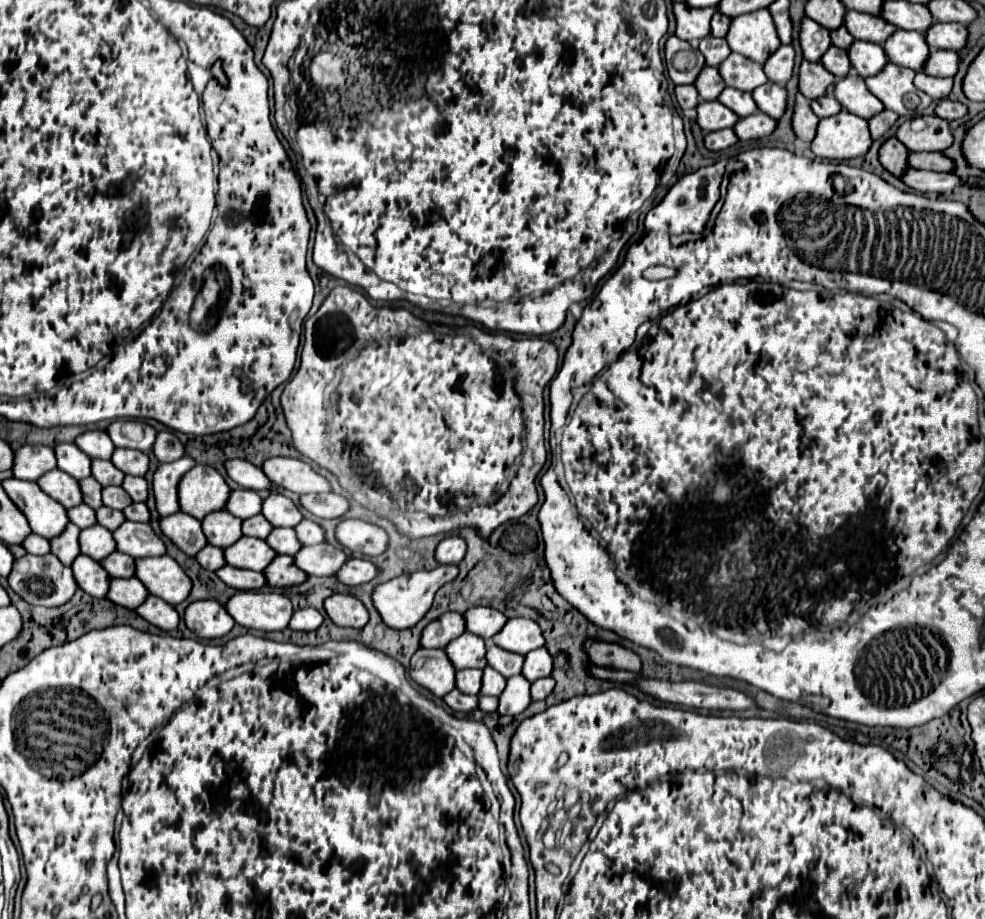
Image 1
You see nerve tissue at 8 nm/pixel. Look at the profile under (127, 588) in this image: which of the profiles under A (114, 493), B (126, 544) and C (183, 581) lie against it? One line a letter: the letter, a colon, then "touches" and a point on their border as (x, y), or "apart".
A: apart
B: apart
C: touches (142, 584)

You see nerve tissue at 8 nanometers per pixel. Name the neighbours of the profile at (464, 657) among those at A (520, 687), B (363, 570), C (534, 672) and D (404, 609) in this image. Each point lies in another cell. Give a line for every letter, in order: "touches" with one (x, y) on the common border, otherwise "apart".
A: apart
B: apart
C: apart
D: apart

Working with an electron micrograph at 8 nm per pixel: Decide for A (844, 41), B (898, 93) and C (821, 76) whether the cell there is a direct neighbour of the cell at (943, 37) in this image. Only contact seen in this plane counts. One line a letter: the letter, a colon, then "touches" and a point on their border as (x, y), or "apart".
A: apart
B: apart
C: apart

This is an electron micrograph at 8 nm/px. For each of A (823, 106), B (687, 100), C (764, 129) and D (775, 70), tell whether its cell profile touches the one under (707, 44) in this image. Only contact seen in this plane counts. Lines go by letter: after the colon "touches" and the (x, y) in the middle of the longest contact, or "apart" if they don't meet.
A: apart
B: apart
C: apart
D: apart

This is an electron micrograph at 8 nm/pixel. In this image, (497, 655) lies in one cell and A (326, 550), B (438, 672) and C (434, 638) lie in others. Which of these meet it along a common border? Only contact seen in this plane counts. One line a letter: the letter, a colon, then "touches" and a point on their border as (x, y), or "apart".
A: apart
B: apart
C: apart

